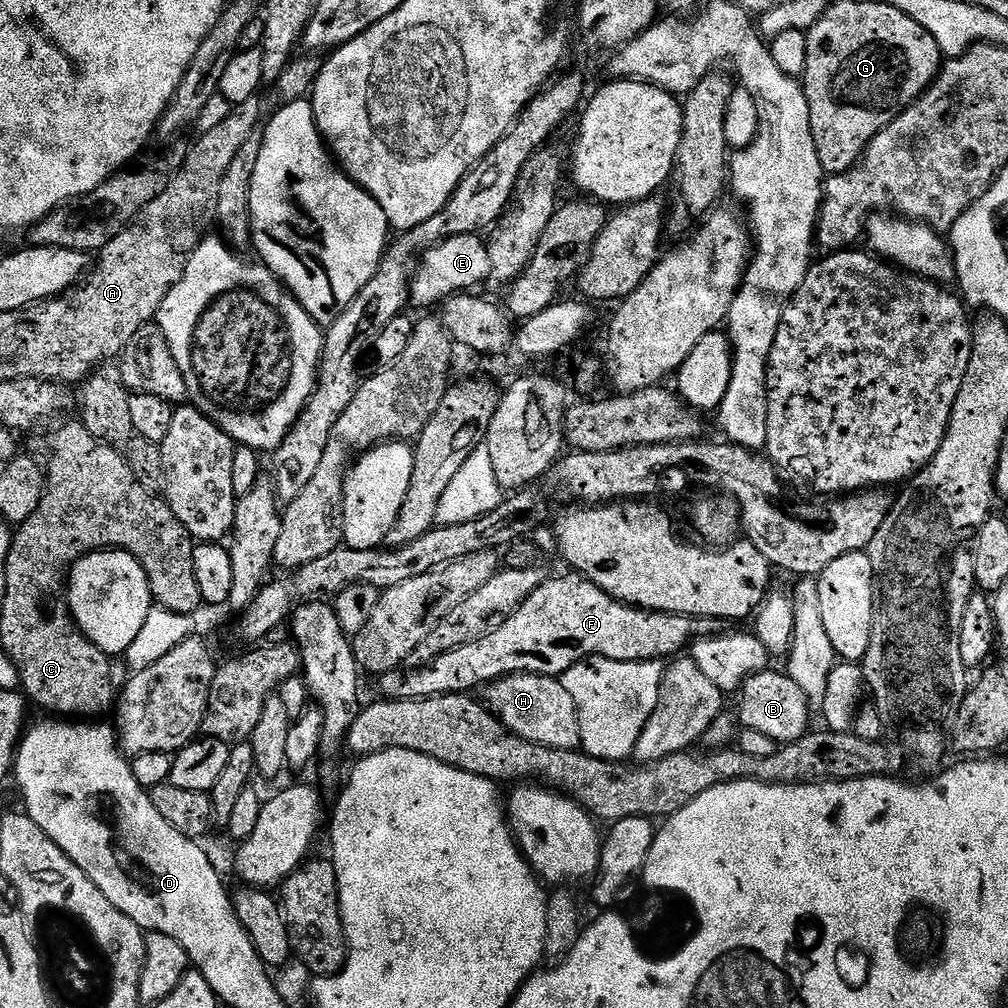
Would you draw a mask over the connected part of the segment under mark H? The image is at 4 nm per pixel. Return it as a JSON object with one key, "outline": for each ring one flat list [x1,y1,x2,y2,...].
{"outline":[[515,672,513,676,502,676,499,680,491,681,483,692,485,696,483,699,492,715,499,718,505,728,516,736,521,736,523,740,529,740,547,748,557,748,558,750,580,748,578,710,574,706,574,698,570,698,570,694,566,694,563,679,554,676,539,676,533,672]]}

